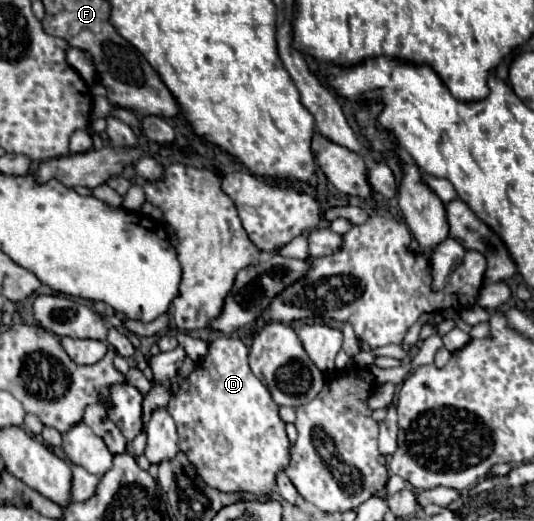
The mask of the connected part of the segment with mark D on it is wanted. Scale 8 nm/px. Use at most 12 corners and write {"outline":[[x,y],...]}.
{"outline":[[214,339],[166,409],[220,491],[272,491],[286,425],[240,339]]}

